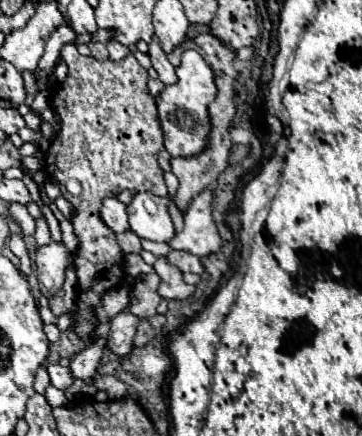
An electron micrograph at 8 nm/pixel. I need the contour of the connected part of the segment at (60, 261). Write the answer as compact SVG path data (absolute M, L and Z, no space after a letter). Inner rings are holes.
M50 243L36 249L36 267L40 289L46 297L60 293L64 283L64 273L70 265L70 251L64 243Z

